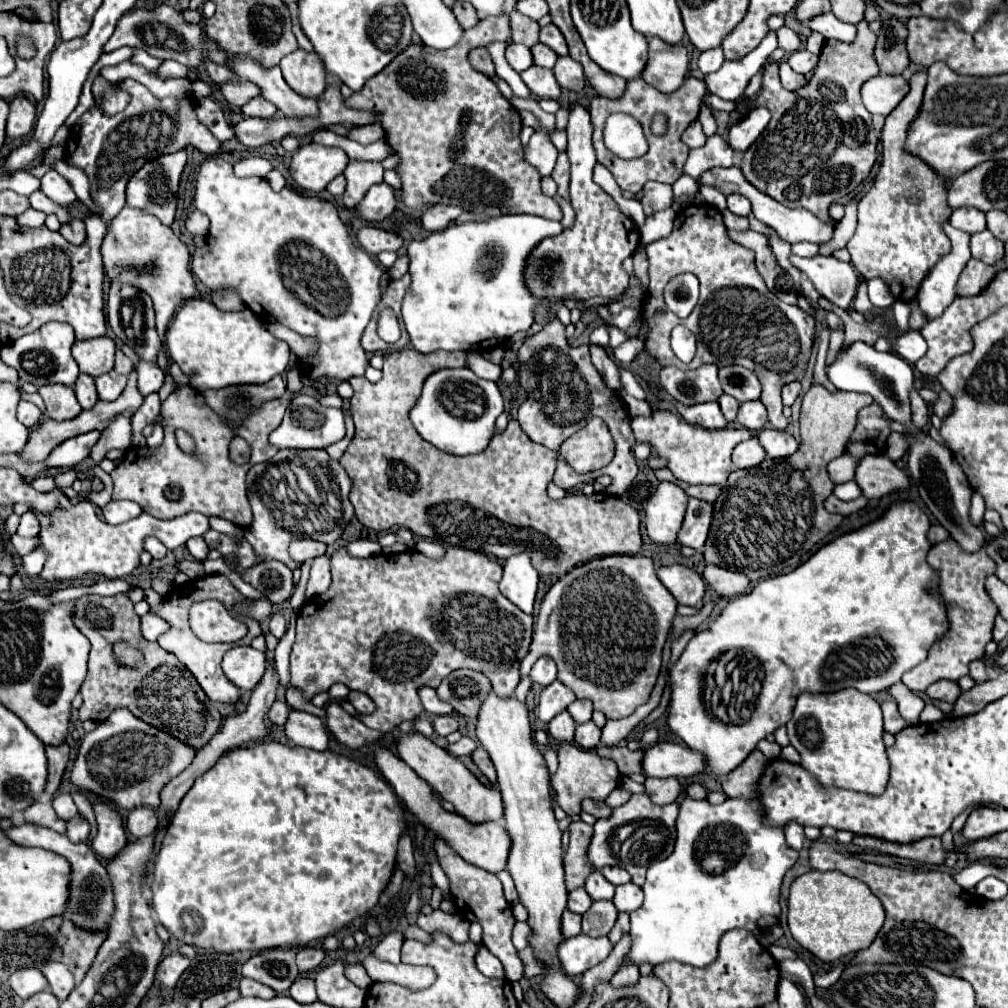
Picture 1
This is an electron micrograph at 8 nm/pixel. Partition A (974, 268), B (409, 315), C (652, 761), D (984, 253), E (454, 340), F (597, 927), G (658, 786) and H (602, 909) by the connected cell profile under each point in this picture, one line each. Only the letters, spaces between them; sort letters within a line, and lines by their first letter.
A
B E
C
D
F H
G

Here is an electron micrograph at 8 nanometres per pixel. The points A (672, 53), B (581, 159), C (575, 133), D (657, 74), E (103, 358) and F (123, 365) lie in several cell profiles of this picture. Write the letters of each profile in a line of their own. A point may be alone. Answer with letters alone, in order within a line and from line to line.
A D
B C
E
F

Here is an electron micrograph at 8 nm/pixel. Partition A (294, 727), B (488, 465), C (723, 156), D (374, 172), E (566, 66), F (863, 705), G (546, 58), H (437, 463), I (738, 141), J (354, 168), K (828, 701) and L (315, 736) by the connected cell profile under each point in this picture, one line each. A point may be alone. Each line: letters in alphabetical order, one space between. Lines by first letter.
A L
B H
C
D J
E
F K
G
I

